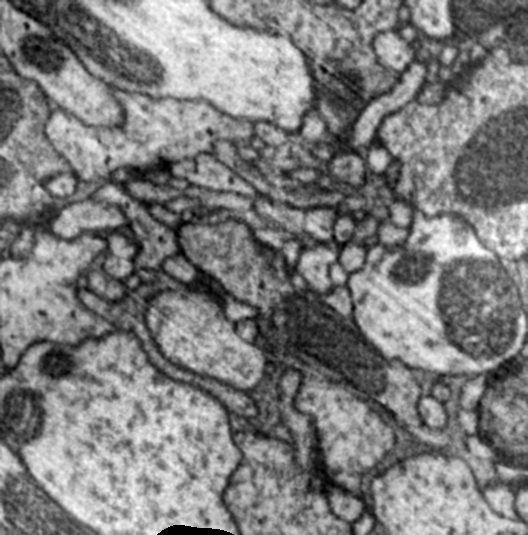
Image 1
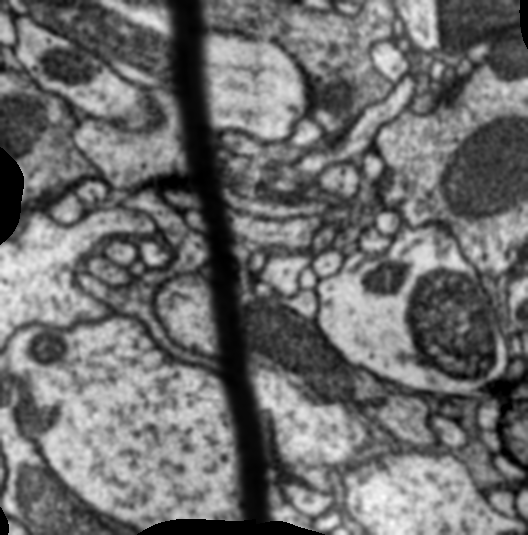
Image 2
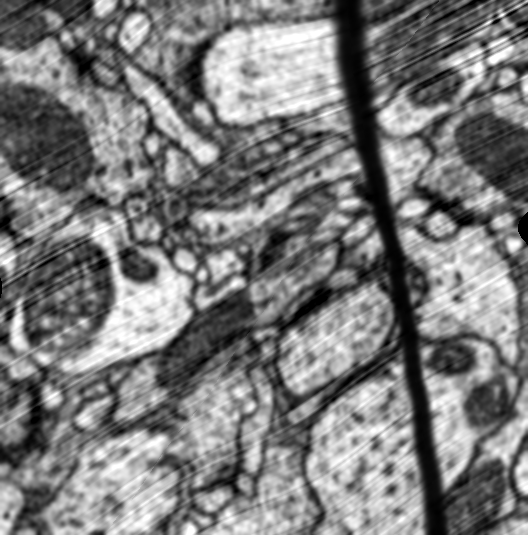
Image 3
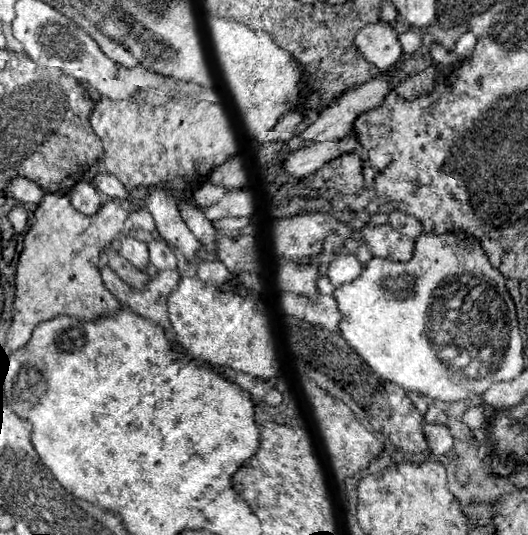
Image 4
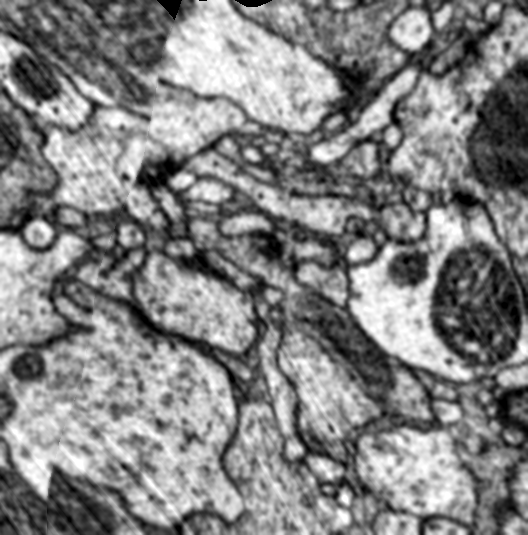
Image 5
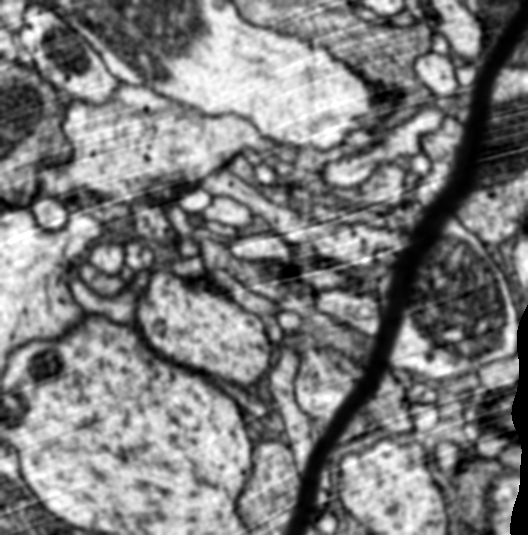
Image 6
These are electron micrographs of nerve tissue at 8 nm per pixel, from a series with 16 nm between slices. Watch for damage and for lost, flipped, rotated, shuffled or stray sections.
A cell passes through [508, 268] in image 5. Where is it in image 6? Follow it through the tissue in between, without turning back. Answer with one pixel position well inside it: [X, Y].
[432, 300]

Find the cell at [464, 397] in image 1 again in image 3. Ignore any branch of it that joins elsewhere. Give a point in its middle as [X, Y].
[51, 399]

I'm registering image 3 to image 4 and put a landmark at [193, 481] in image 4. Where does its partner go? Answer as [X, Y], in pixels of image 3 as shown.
[354, 515]

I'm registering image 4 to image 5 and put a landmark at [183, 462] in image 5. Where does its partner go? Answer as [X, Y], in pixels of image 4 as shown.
[179, 477]

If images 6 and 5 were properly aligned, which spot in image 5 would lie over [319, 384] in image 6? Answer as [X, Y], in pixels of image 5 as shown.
[296, 350]

